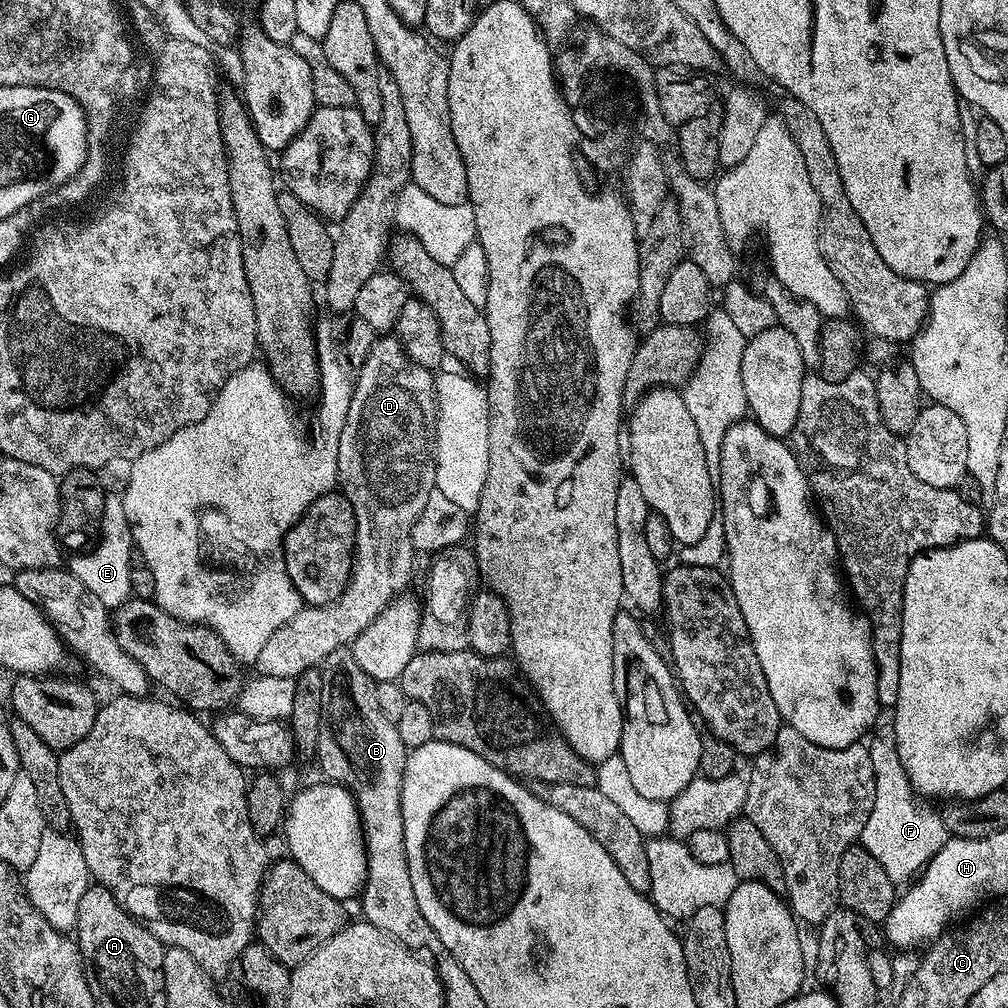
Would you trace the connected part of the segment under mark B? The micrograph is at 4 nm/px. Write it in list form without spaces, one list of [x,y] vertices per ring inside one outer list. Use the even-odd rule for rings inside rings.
[[[347,647],[334,650],[324,659],[320,677],[322,726],[318,730],[314,759],[320,763],[325,781],[340,784],[352,793],[360,812],[364,847],[368,849],[368,877],[360,896],[363,919],[401,942],[429,939],[432,927],[422,918],[422,910],[418,910],[414,886],[410,886],[408,852],[404,849],[400,795],[408,752],[402,738],[398,738],[395,723],[384,716],[382,707],[378,706],[377,681],[369,678],[366,670],[354,662]]]

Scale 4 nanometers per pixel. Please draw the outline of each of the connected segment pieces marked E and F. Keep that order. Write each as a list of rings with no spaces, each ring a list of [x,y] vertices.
[[[108,494],[104,498],[100,539],[93,547],[73,555],[72,561],[67,561],[66,567],[74,574],[74,578],[78,578],[78,582],[82,582],[82,586],[86,586],[86,590],[90,590],[90,594],[94,594],[94,598],[98,598],[98,602],[102,602],[102,606],[115,610],[132,596],[130,570],[133,555],[134,541],[123,499],[119,495]]]
[[[877,723],[871,729],[866,747],[874,766],[874,806],[870,806],[870,818],[866,818],[866,826],[862,826],[858,844],[874,854],[878,866],[886,870],[893,884],[900,886],[911,881],[930,863],[934,854],[938,854],[950,839],[950,834],[939,811],[931,812],[926,805],[919,804],[924,802],[918,799],[918,793],[906,774],[906,766],[902,766],[902,758],[898,758],[898,742],[892,723]]]

